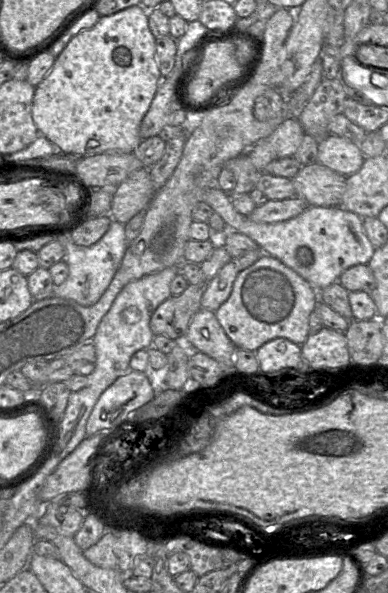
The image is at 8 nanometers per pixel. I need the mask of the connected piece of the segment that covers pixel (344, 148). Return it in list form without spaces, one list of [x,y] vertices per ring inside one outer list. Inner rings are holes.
[[[328,135],[319,142],[317,162],[343,176],[358,172],[365,160],[359,145],[346,138]]]

